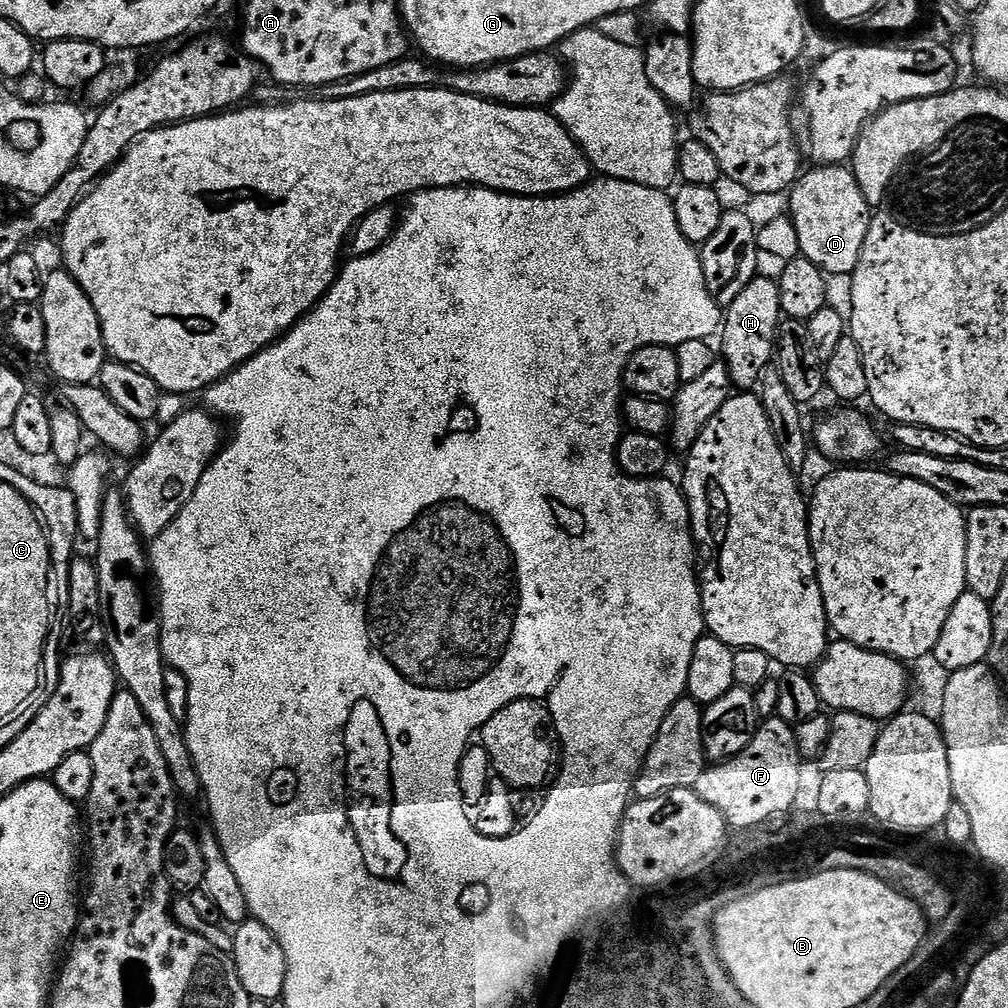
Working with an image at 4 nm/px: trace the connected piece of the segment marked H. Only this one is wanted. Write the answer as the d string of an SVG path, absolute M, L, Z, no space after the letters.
M764 274L754 277L750 286L746 286L746 290L742 290L742 294L738 294L738 298L734 298L734 302L730 302L730 306L723 309L718 333L718 352L728 368L733 389L752 390L759 385L760 377L777 355L781 323L780 285L773 277L771 280Z

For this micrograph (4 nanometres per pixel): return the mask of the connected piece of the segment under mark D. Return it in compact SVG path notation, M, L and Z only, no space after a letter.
M825 164L809 169L790 189L790 215L798 230L800 256L814 262L814 266L821 268L829 277L851 277L862 254L862 242L866 242L866 230L870 230L873 205L866 202L851 167Z

